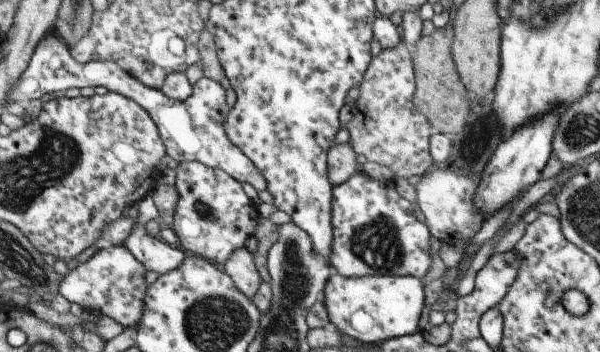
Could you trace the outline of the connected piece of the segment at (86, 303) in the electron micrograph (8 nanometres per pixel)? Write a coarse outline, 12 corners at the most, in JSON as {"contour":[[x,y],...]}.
{"contour":[[110,246],[65,275],[60,294],[139,327],[148,270]]}

